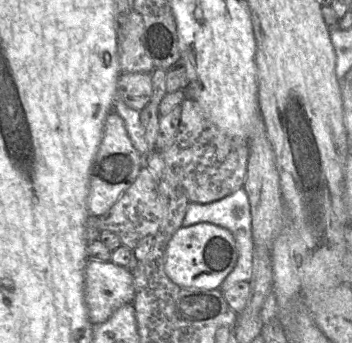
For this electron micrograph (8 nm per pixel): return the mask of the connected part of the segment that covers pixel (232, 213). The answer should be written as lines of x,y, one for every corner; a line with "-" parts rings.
239,189
231,195
211,203
199,204
189,202
182,225
187,227
197,223
211,223
228,230
233,235
239,251
239,258
234,269
224,279
219,289
225,292
236,282
249,281
252,275
252,256
255,245
251,231
250,204
244,189

